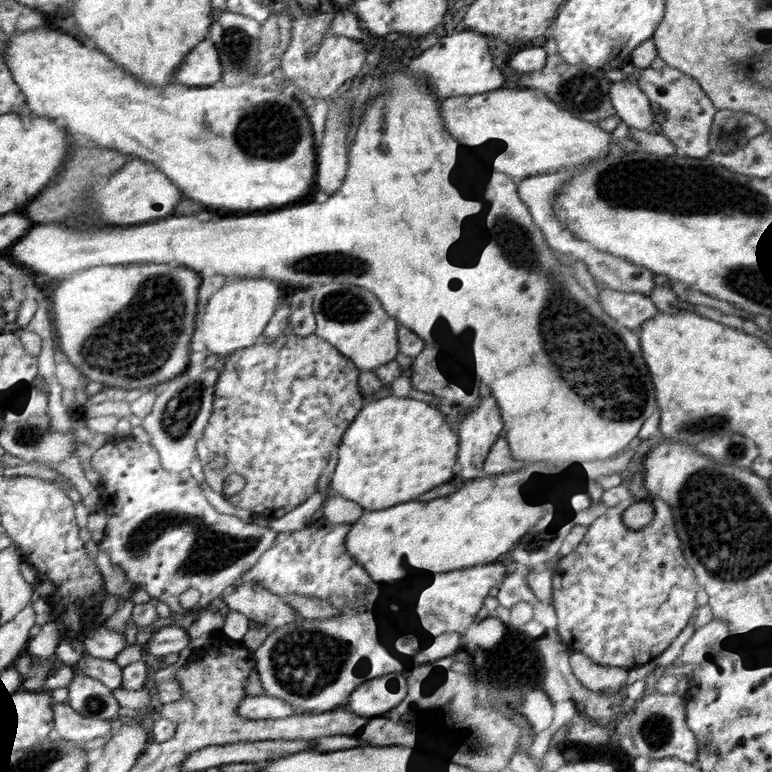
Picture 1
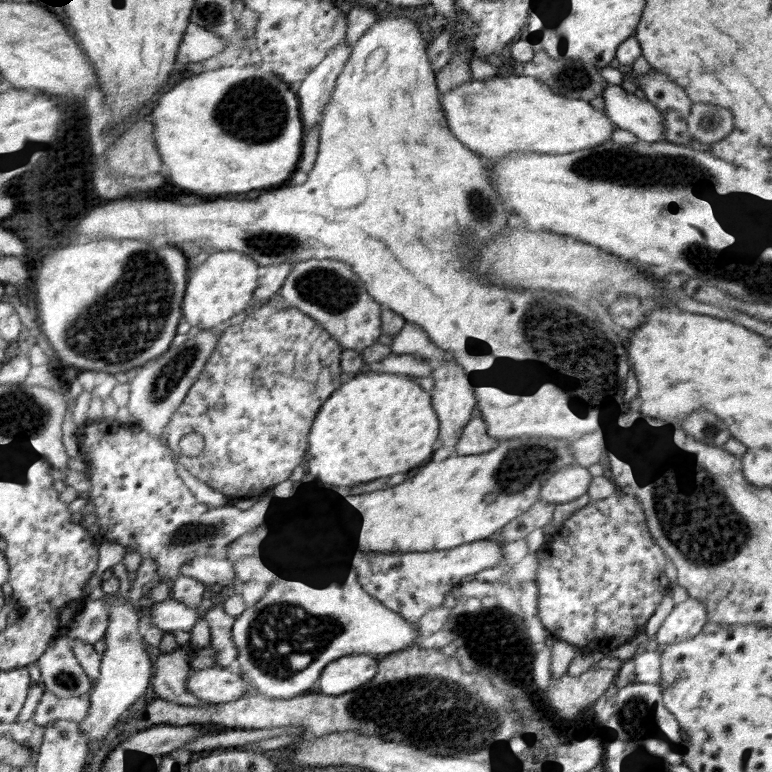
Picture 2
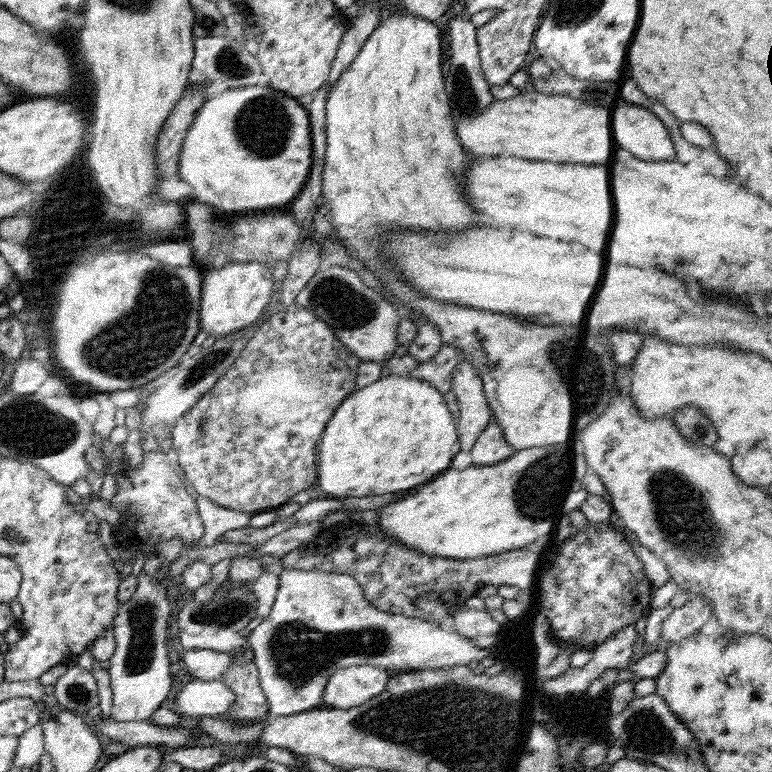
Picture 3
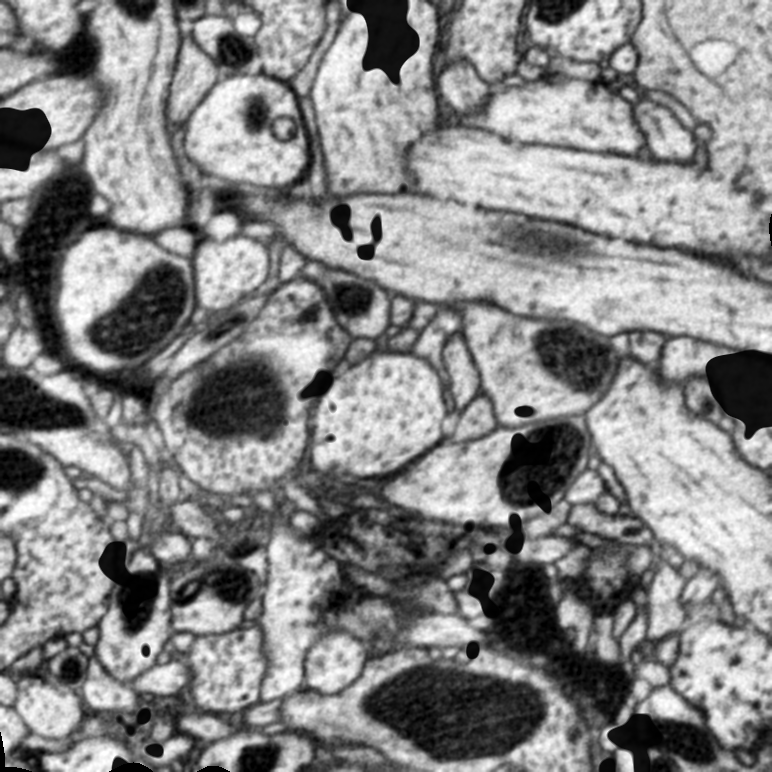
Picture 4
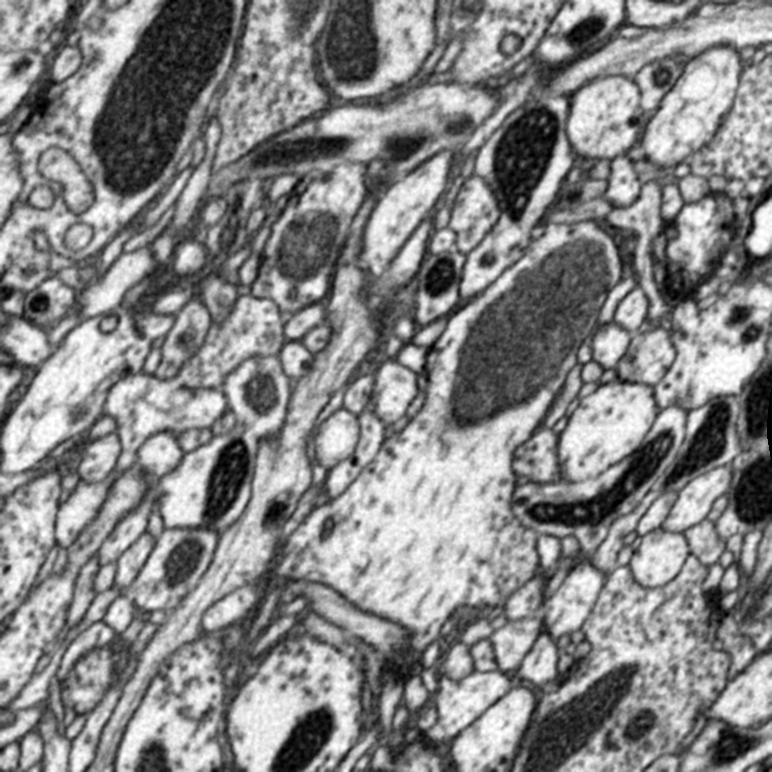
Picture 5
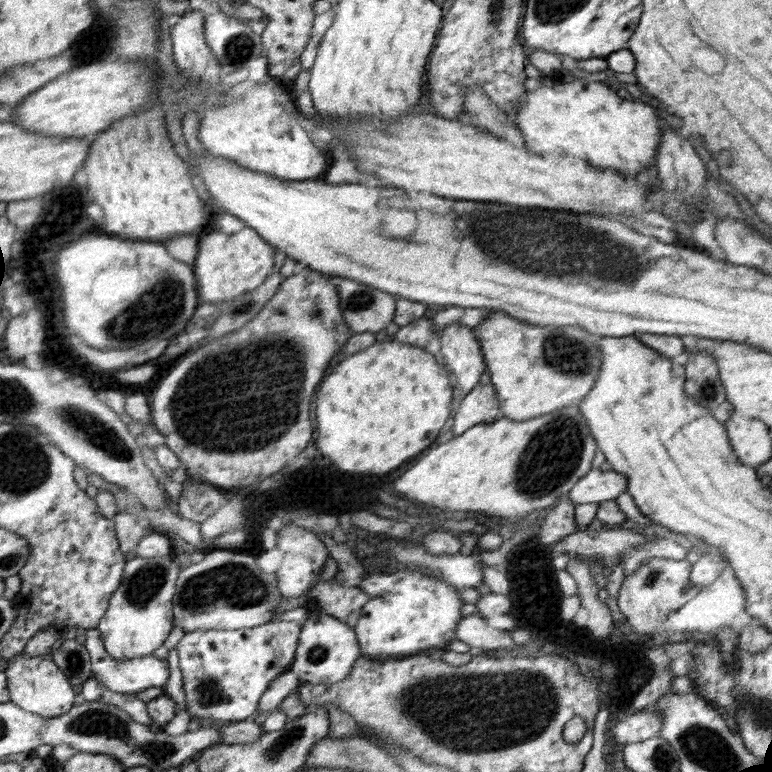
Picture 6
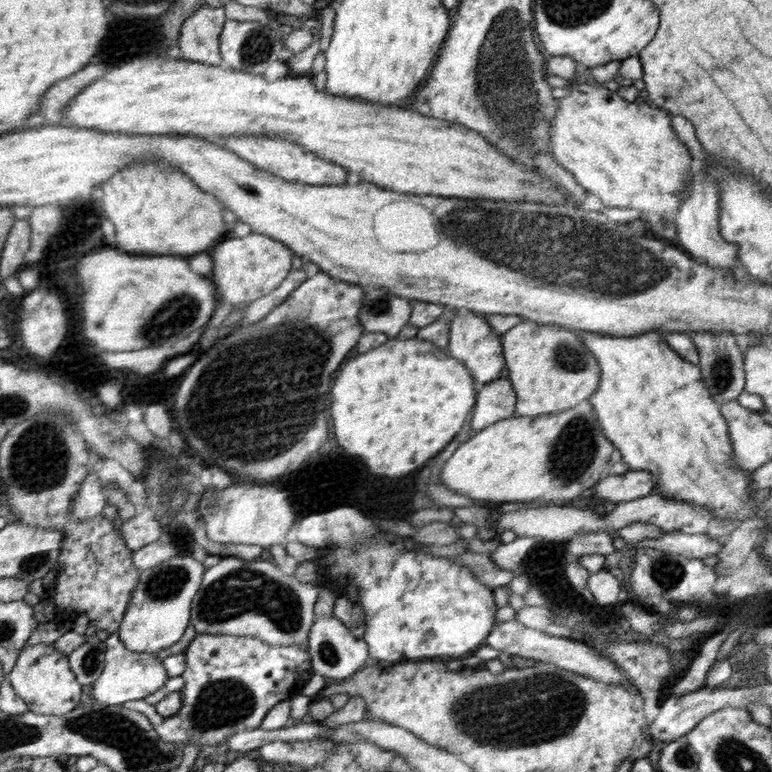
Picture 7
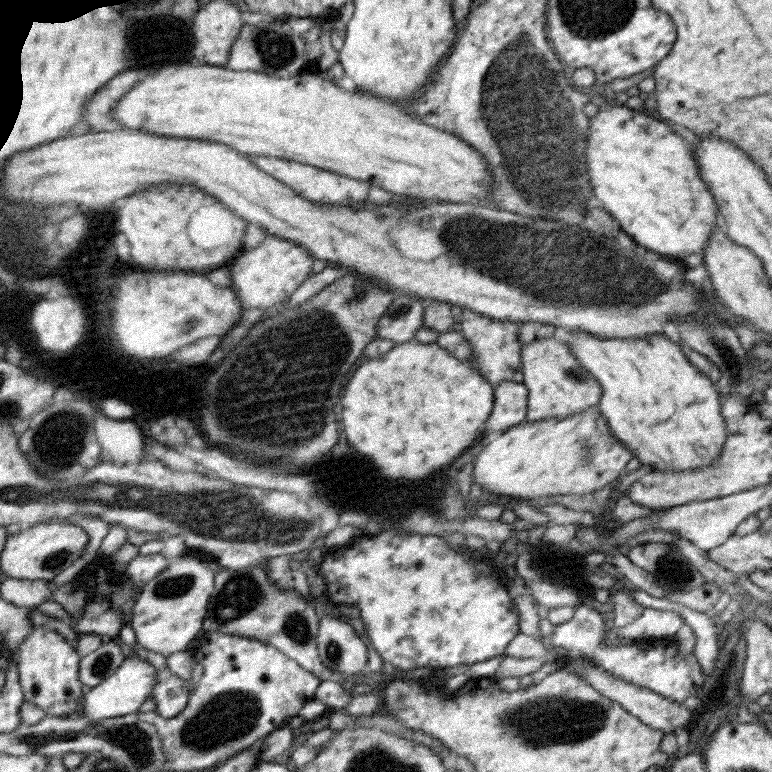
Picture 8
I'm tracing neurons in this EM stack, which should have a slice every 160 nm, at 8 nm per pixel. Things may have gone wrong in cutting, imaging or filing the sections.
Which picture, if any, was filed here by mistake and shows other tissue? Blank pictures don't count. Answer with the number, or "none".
5

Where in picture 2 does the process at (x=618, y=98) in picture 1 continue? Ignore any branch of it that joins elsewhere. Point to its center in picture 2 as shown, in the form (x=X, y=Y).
(x=627, y=112)

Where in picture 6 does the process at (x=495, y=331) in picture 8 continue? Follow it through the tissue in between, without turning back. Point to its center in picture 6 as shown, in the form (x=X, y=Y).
(x=459, y=347)

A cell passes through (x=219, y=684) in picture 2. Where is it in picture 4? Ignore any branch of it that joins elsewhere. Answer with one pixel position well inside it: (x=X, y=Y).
(x=167, y=680)

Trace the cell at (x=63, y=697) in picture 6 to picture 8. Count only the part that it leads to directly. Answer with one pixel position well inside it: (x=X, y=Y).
(x=48, y=668)

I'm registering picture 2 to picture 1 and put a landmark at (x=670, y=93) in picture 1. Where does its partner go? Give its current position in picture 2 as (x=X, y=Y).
(x=651, y=81)

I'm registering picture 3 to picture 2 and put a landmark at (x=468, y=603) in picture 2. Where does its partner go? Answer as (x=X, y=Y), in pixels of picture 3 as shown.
(x=492, y=620)

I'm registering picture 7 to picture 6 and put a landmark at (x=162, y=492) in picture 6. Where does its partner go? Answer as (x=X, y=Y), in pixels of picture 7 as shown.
(x=176, y=500)

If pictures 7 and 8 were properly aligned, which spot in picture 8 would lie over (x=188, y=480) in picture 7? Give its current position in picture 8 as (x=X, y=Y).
(x=199, y=490)

